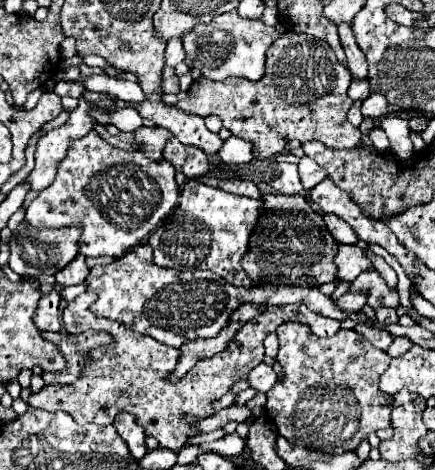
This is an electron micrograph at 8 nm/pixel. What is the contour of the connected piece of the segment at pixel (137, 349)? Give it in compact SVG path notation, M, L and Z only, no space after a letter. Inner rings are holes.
M84 292L80 294L78 298L74 298L66 308L64 308L64 328L68 332L84 332L86 328L90 330L106 330L114 336L114 344L108 346L108 348L98 348L98 350L92 350L90 356L92 360L86 362L86 368L82 372L82 376L74 382L74 384L54 384L54 386L44 386L42 392L38 394L32 394L30 396L30 406L32 408L40 408L40 410L48 410L48 412L56 412L56 410L64 410L68 412L78 424L86 424L86 422L94 422L98 426L106 426L114 420L116 414L120 412L128 412L132 416L136 416L136 422L144 428L144 434L146 436L152 436L160 442L162 448L170 448L172 452L178 452L184 444L186 444L186 438L196 434L198 430L194 430L194 424L200 420L200 418L206 418L210 416L214 410L210 410L210 404L214 400L220 400L224 394L228 394L232 390L232 384L238 382L238 380L246 380L248 378L248 372L262 362L264 358L264 338L266 334L270 334L272 330L276 330L282 322L302 322L302 324L308 324L312 328L314 334L318 336L334 336L338 330L340 330L340 322L336 320L330 320L330 318L324 318L322 314L316 314L312 310L308 310L306 306L300 306L300 304L286 304L282 306L280 310L276 312L262 312L258 314L256 318L252 318L252 322L246 322L240 330L240 334L236 334L236 338L228 344L226 350L222 350L220 354L212 356L212 358L204 358L200 360L192 370L190 374L186 374L178 384L168 384L166 376L172 372L179 360L180 350L172 348L162 342L156 342L154 338L148 338L148 336L142 336L134 330L128 330L124 328L122 324L114 324L112 320L104 320L104 318L96 318L92 312L90 312L90 304L96 300L96 294L94 292ZM182 414L188 414L188 416L194 416L192 420L184 420Z

